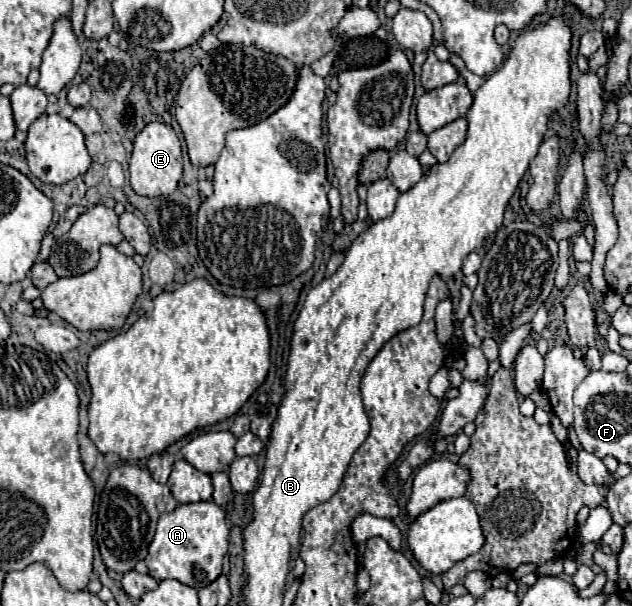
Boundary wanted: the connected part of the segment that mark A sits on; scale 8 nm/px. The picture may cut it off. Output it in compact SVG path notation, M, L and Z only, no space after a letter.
M213 502L179 504L173 512L159 518L155 538L145 558L149 576L159 580L179 580L185 586L201 590L221 576L223 556L229 548L229 528L225 524L225 512Z

